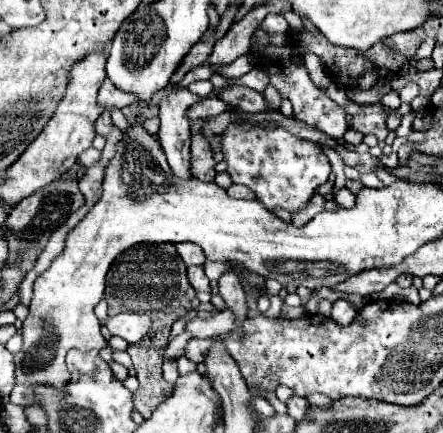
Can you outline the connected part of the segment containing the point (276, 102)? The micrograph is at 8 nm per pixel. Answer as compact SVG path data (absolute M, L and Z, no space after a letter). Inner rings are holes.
M269 84L265 88L265 90L263 91L263 95L267 101L268 110L275 111L280 109L282 97L272 85Z

